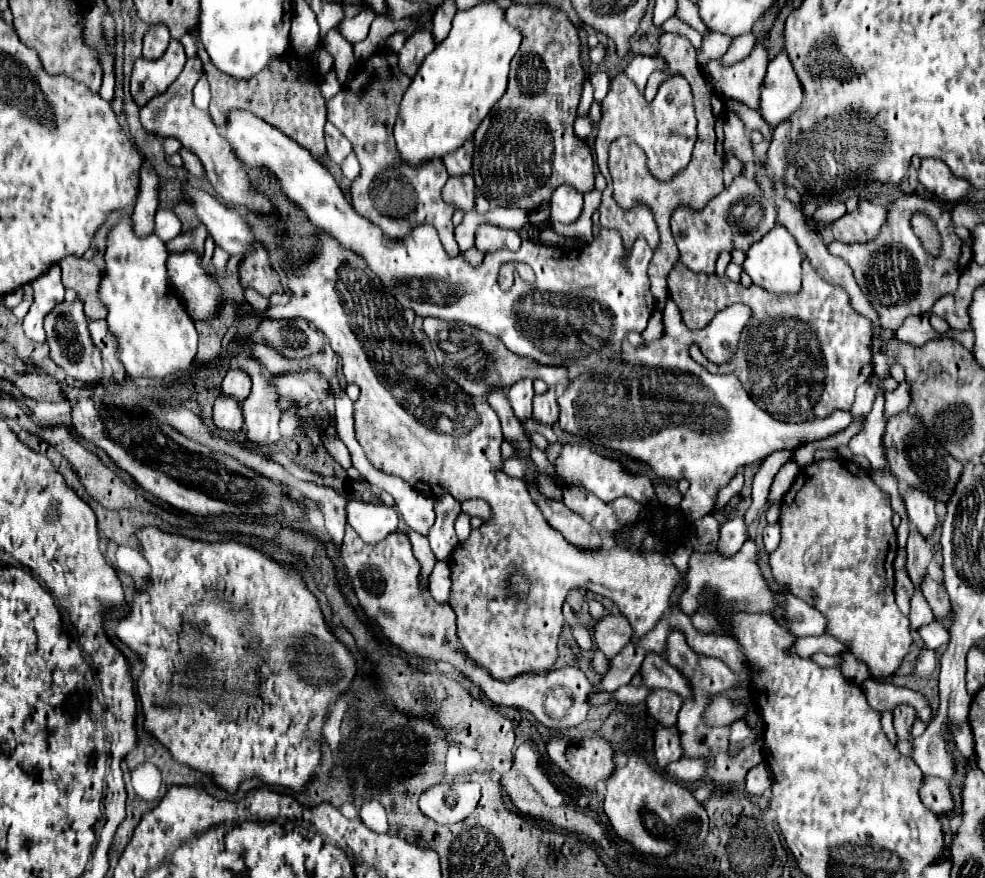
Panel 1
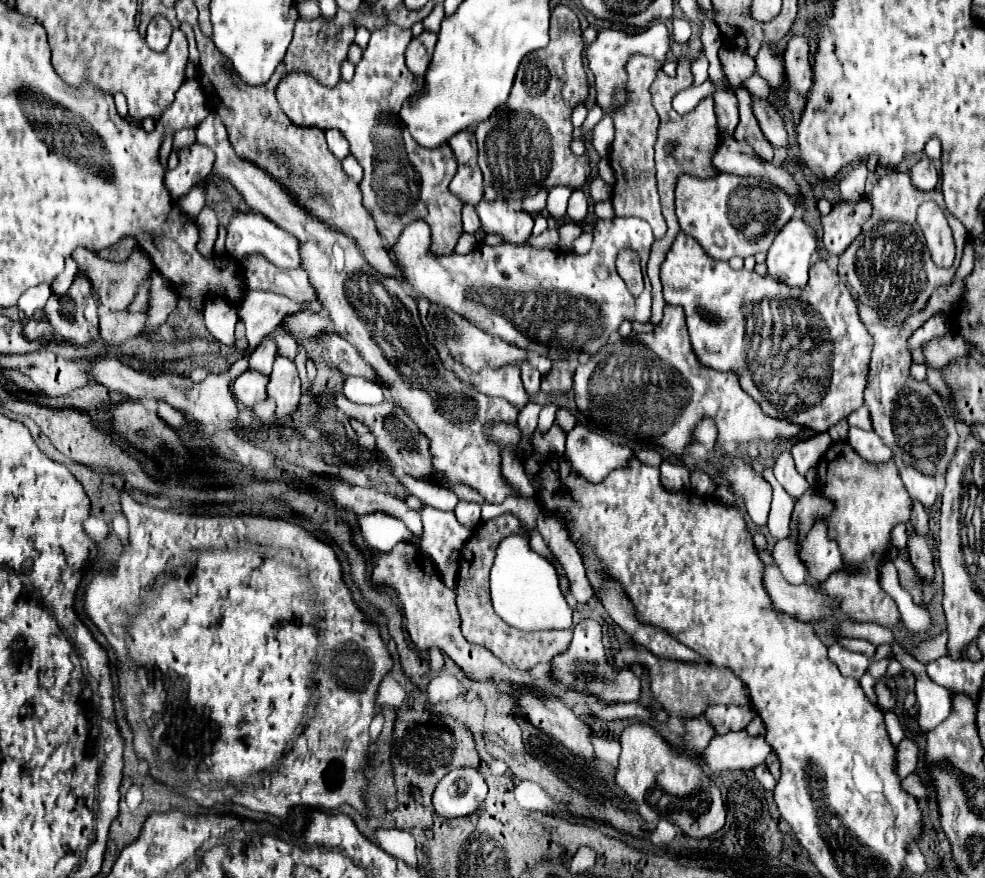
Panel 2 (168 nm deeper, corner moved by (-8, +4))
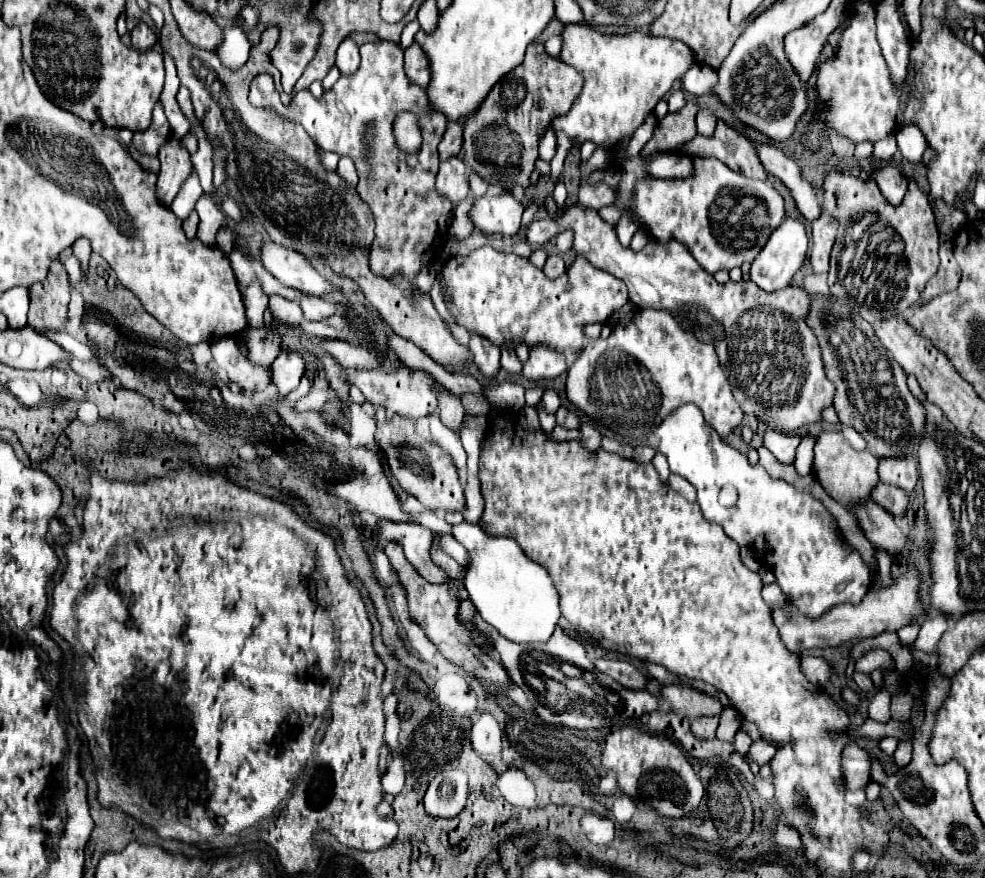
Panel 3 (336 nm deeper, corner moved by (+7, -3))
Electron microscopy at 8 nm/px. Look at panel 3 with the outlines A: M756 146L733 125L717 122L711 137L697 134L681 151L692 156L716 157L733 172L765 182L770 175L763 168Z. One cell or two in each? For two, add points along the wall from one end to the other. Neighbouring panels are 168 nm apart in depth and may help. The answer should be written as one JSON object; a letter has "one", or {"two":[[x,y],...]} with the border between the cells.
{"A":"one"}

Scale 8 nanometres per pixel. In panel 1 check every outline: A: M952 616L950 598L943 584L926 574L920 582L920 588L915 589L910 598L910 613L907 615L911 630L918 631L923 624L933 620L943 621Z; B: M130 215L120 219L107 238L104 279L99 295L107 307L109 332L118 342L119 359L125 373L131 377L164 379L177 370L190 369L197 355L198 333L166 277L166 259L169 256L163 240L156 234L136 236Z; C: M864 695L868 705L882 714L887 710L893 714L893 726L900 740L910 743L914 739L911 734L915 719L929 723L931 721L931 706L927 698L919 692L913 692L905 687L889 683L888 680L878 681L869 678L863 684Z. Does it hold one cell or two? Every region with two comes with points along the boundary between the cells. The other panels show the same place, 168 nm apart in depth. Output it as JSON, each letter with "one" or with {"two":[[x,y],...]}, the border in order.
{"A":{"two":[[918,590],[923,595],[935,618]]},"B":"one","C":{"two":[[892,710],[897,705],[906,703],[914,710],[917,718]]}}

